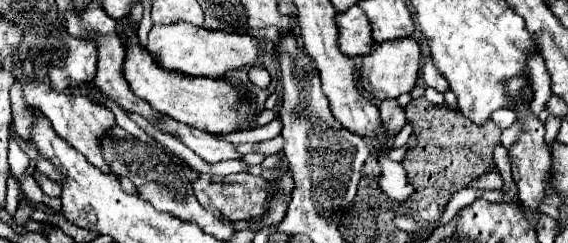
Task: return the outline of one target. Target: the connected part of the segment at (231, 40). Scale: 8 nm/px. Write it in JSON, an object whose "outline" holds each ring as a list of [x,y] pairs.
{"outline":[[[173,22],[165,26],[153,26],[147,40],[147,50],[167,70],[179,70],[191,76],[221,78],[229,70],[257,62],[261,52],[257,38],[247,34],[229,34],[219,30],[207,30],[189,22]]]}

